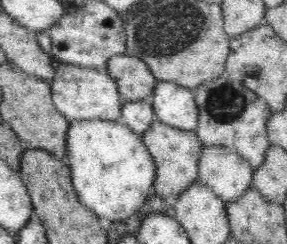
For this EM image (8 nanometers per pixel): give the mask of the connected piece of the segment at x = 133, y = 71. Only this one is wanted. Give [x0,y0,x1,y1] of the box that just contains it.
[106,53,157,102]

